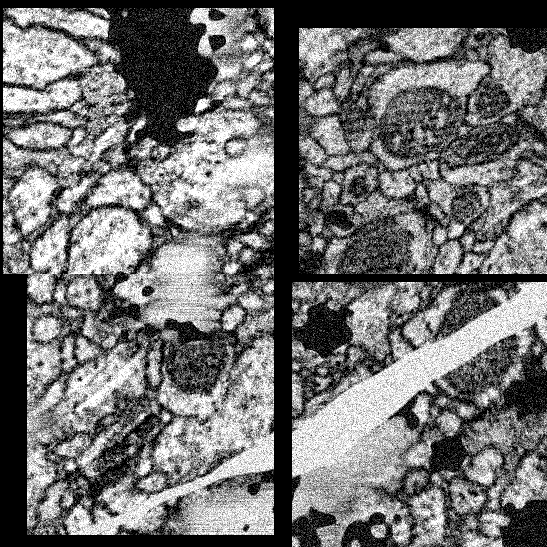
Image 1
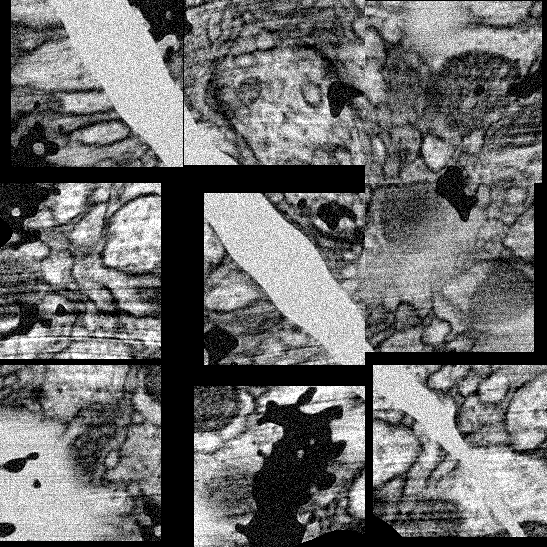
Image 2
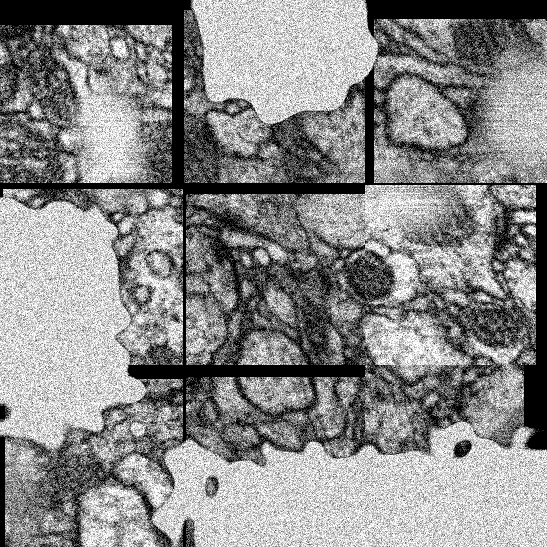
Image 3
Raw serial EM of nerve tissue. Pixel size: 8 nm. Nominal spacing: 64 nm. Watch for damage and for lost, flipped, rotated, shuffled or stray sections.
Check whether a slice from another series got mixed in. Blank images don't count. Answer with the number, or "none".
none

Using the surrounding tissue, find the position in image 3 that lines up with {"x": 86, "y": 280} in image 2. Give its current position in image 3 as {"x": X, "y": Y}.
{"x": 337, "y": 416}

